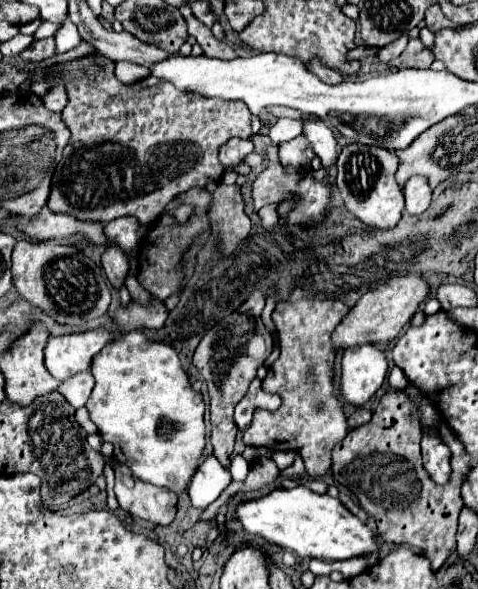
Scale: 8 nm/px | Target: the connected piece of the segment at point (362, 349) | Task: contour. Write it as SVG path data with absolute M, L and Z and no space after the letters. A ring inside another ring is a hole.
M360 344L344 350L342 392L350 404L362 406L384 384L388 358L376 344Z

